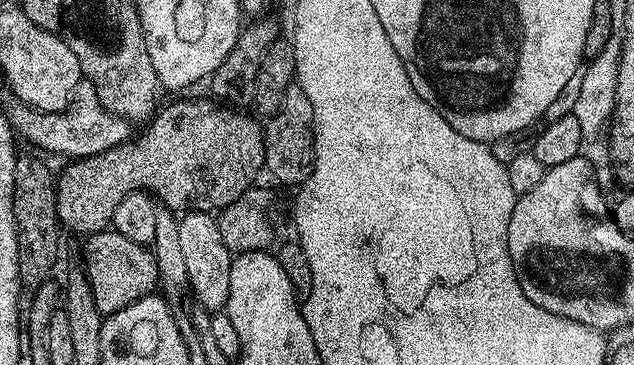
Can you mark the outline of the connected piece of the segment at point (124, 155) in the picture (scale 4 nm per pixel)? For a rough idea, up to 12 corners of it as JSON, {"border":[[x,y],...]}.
{"border":[[180,100],[56,181],[56,216],[105,231],[129,192],[219,213],[257,183],[264,128]]}

